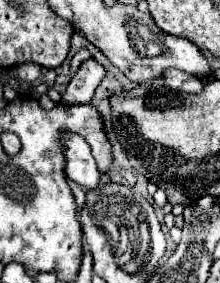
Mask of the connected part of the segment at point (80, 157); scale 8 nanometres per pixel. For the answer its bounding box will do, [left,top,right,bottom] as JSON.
[63,134,101,192]

